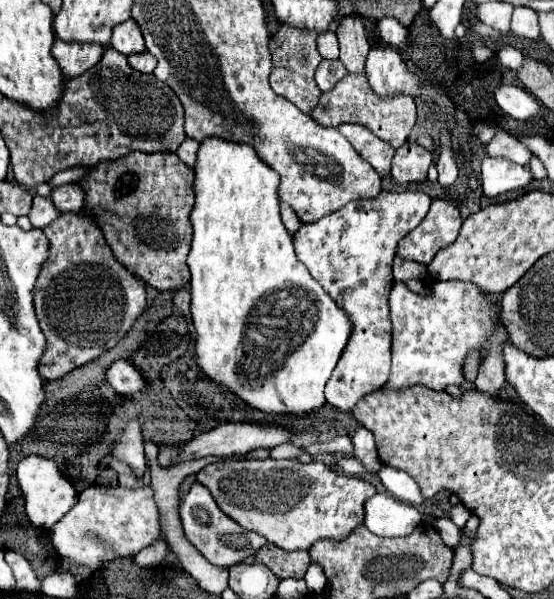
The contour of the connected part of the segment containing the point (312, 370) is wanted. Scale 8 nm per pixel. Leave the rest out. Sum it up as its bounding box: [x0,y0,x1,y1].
[188,139,352,419]

